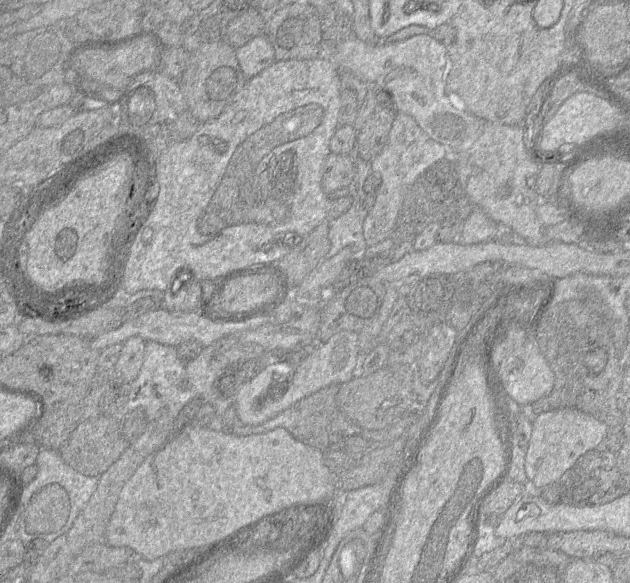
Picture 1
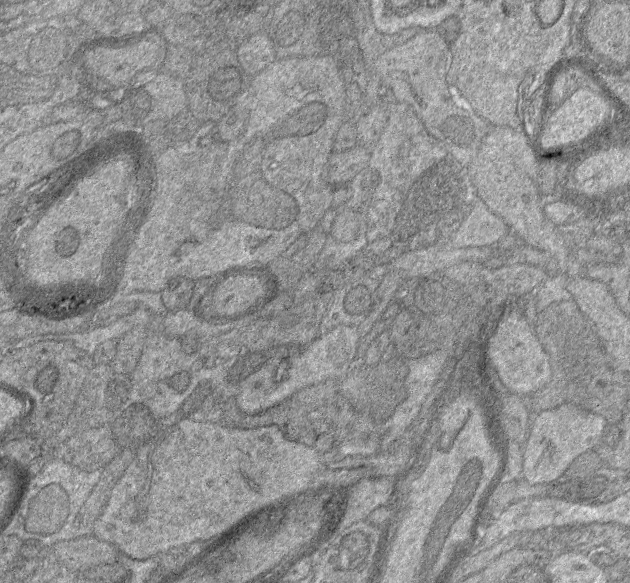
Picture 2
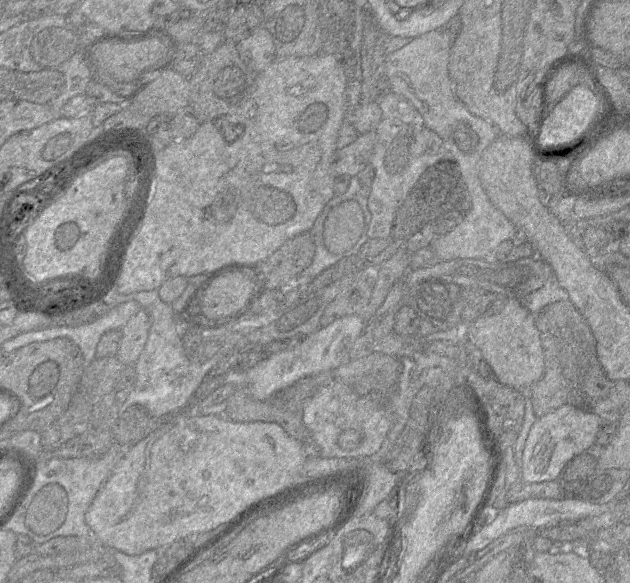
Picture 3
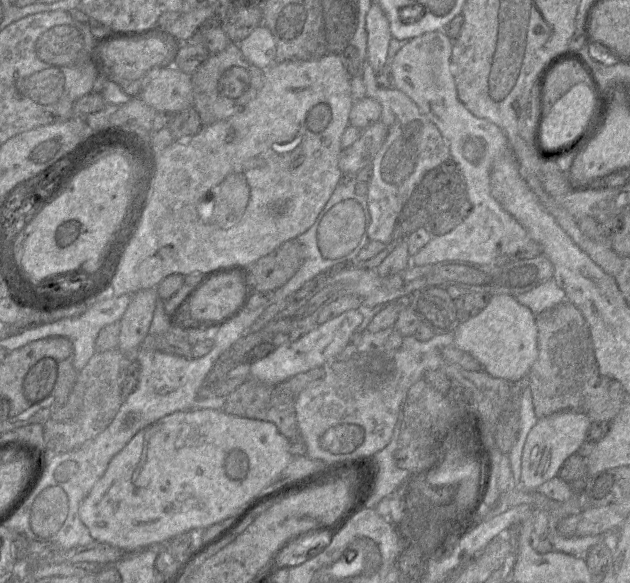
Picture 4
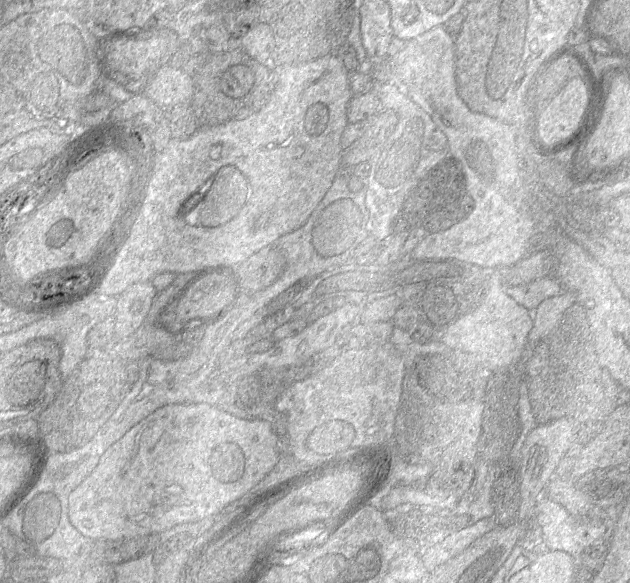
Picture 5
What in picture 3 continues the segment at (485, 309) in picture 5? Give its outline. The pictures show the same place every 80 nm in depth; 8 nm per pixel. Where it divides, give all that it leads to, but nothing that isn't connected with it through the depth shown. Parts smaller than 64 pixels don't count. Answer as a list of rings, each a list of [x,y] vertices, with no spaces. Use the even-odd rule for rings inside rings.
[[[500,299],[498,310],[489,311],[471,325],[474,346],[501,383],[514,389],[532,387],[545,370],[544,351],[534,314],[519,299]]]

